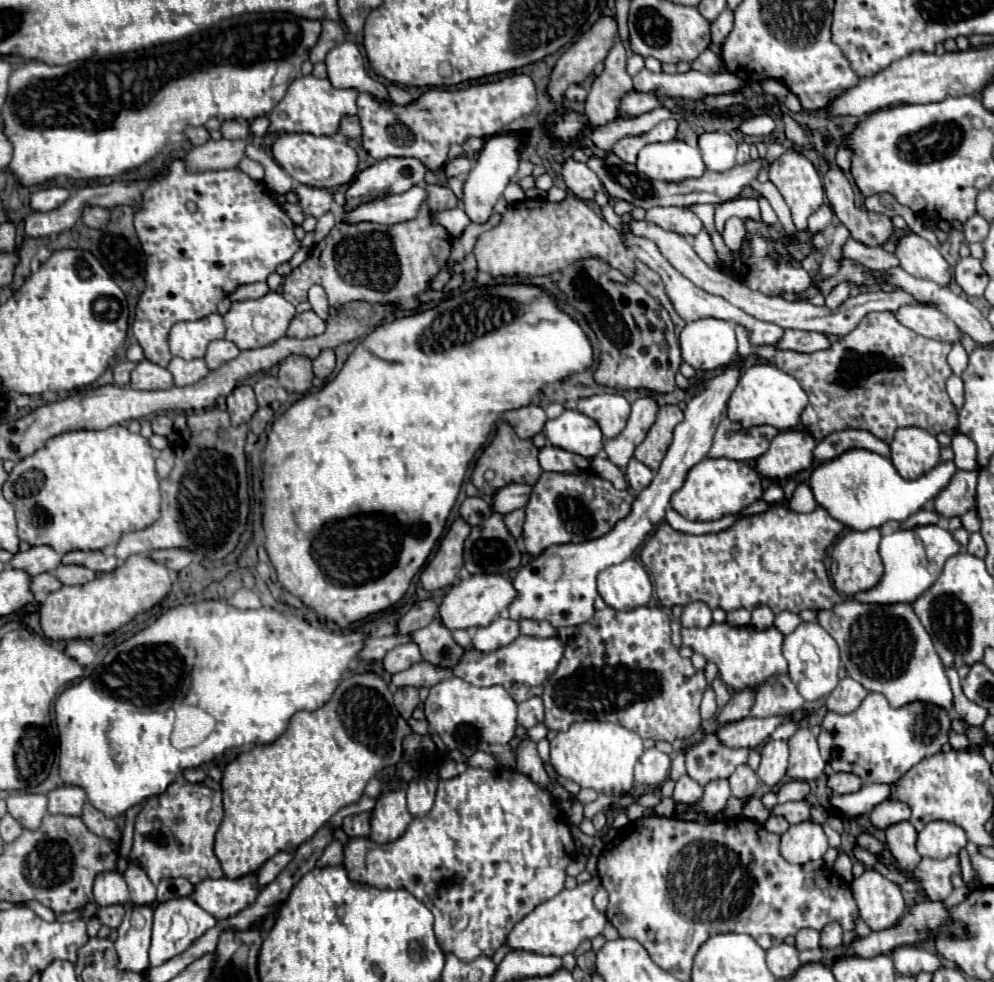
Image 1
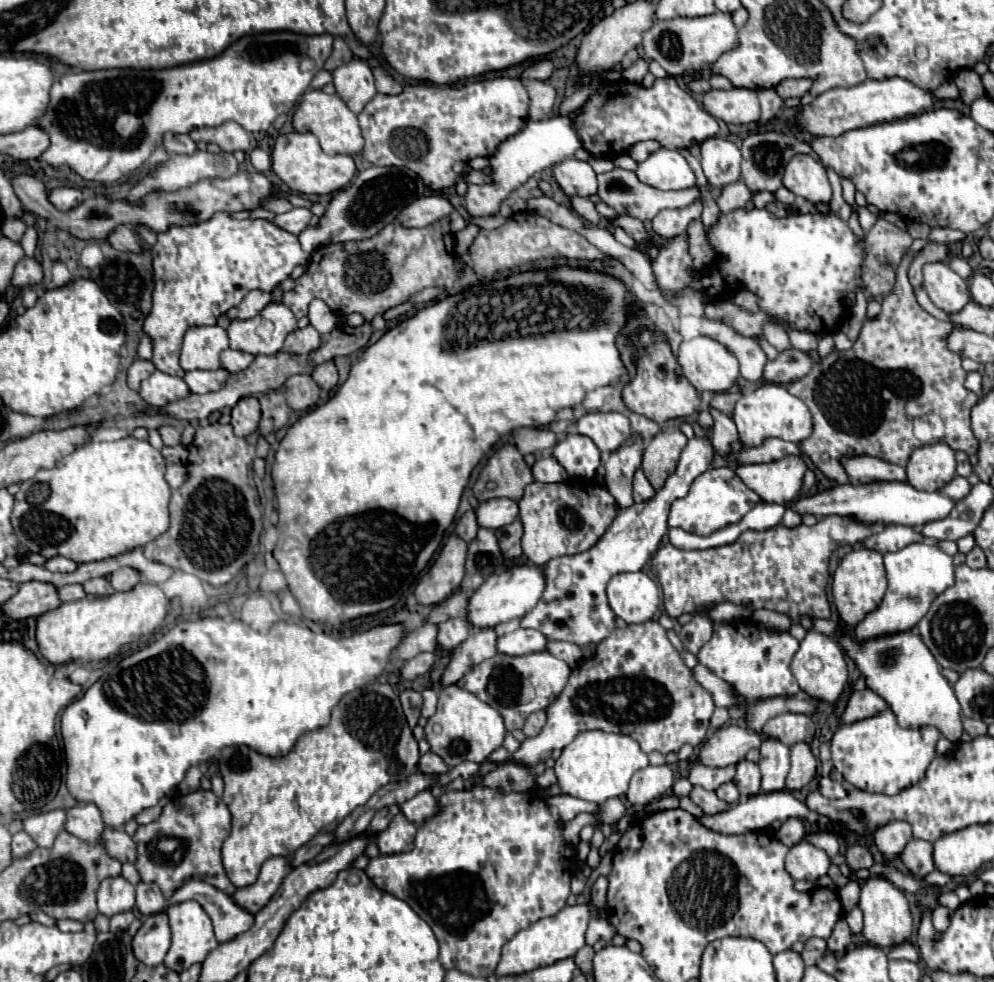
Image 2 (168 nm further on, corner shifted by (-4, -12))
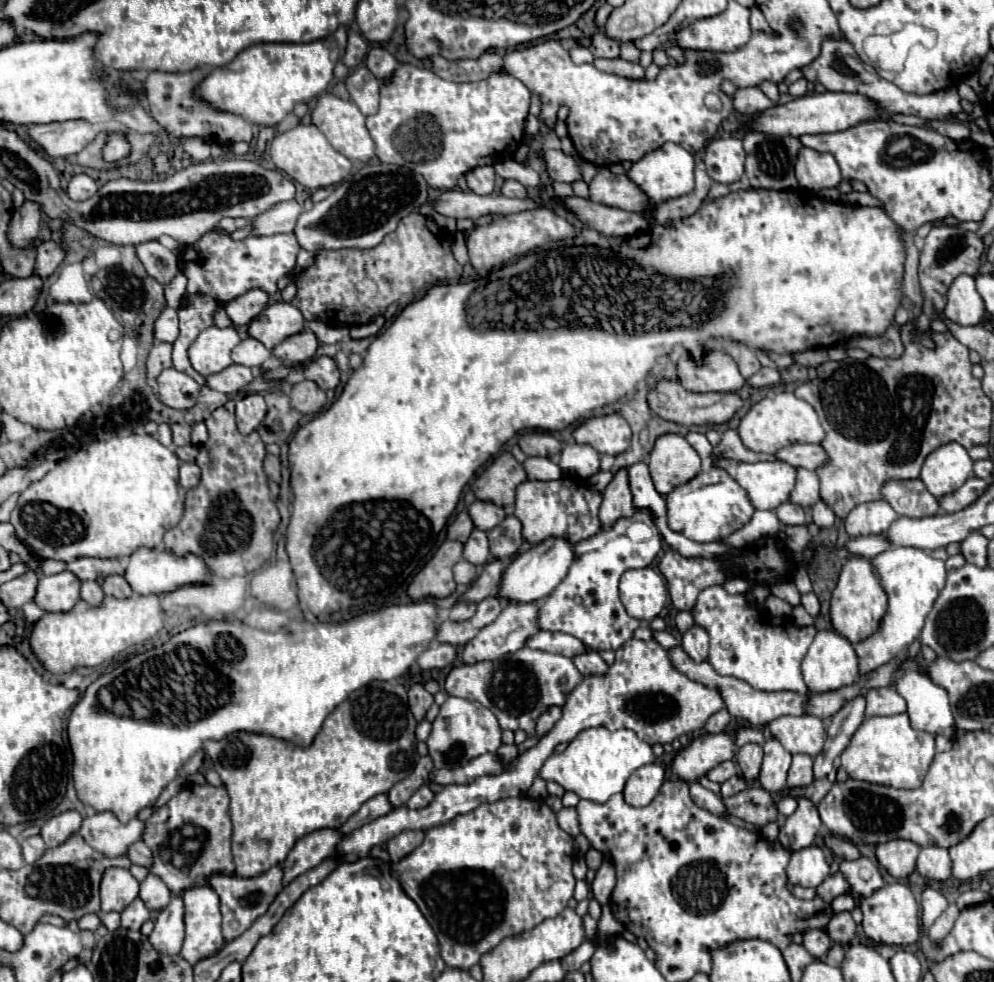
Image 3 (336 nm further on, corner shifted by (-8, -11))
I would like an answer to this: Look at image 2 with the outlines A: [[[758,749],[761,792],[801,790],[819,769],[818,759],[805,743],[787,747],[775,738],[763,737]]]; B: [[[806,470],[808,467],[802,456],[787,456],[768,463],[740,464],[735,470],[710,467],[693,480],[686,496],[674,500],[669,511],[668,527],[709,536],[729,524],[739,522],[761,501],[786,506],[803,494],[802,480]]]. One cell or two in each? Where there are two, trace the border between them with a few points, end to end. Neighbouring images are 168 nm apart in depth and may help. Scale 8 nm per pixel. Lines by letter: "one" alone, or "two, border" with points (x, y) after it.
A: two, border (790, 747), (789, 768), (785, 778), (786, 788)
B: two, border (734, 470), (734, 473), (762, 500)

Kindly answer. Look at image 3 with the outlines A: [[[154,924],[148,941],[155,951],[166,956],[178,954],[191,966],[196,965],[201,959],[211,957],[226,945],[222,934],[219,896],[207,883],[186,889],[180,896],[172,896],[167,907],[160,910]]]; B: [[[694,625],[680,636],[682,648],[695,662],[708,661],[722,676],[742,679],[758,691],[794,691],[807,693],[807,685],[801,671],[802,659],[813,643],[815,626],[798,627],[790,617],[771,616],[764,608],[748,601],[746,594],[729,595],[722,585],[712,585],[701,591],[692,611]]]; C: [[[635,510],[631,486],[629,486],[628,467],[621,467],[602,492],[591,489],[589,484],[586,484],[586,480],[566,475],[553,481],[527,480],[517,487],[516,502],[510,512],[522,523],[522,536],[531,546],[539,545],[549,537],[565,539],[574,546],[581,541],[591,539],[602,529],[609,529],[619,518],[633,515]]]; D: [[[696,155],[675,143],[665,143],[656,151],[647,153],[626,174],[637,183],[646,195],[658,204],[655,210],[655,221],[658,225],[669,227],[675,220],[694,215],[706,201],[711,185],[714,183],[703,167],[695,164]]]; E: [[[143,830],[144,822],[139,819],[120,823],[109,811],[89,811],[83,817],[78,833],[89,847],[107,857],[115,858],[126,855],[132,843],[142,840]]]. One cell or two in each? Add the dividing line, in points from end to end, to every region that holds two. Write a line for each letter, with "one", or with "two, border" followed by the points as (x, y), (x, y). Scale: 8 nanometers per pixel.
A: two, border (181, 895), (184, 929), (182, 944), (178, 953)
B: two, border (694, 625), (698, 624), (708, 635), (709, 648), (707, 659)
C: two, border (602, 492), (598, 511), (598, 519), (602, 528)
D: two, border (698, 166), (694, 170), (694, 186), (689, 192), (674, 198), (668, 198), (658, 204)
E: one

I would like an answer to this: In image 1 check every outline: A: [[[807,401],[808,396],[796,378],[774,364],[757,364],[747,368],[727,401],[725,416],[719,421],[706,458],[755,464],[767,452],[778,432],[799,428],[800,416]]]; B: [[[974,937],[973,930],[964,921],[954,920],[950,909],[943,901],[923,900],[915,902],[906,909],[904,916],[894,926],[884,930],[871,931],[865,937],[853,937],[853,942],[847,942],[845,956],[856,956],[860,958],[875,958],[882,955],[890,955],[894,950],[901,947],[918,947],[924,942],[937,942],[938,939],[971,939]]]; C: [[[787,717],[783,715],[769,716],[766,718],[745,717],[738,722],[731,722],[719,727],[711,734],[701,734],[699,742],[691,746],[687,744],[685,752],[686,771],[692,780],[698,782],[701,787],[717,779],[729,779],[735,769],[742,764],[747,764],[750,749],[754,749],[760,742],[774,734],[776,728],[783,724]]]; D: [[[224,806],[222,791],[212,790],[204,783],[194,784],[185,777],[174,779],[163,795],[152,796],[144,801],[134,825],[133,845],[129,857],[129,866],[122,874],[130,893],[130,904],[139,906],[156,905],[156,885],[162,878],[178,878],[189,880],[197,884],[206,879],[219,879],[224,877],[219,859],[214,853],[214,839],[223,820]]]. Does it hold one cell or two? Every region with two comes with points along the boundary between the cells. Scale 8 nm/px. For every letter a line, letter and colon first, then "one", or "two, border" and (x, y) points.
A: two, border (725, 416), (738, 421), (745, 427), (768, 424), (774, 426), (779, 431)
B: one
C: two, border (716, 732), (716, 735), (730, 747), (747, 747), (749, 749)
D: two, border (129, 861), (134, 862), (155, 885)

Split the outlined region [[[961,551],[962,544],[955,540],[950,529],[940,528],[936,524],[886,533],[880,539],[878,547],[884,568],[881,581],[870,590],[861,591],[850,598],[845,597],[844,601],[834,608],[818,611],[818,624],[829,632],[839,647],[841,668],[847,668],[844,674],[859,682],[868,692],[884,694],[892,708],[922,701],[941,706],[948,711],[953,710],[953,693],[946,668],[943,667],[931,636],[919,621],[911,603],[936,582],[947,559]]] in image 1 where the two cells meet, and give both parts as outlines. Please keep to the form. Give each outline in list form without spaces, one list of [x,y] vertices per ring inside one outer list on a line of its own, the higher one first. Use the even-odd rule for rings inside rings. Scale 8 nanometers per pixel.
[[[936,524],[886,533],[878,547],[884,568],[881,581],[874,588],[854,594],[852,598],[874,604],[913,603],[936,582],[947,559],[961,551],[962,544],[955,540],[950,529],[940,528]]]
[[[845,597],[834,608],[818,611],[817,621],[839,647],[841,668],[847,668],[844,674],[859,682],[868,692],[884,694],[892,708],[922,701],[941,706],[948,711],[953,710],[953,693],[946,668],[943,667],[931,636],[919,621],[911,603],[874,604]]]

